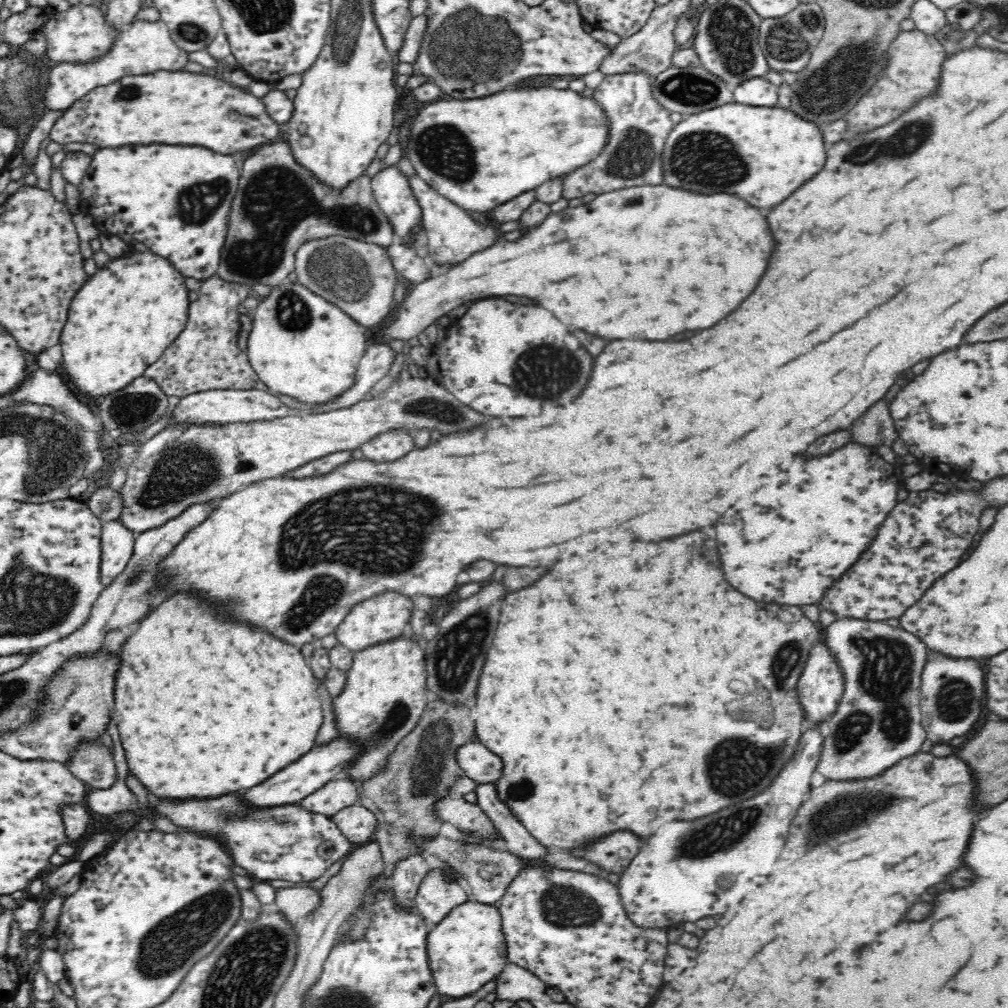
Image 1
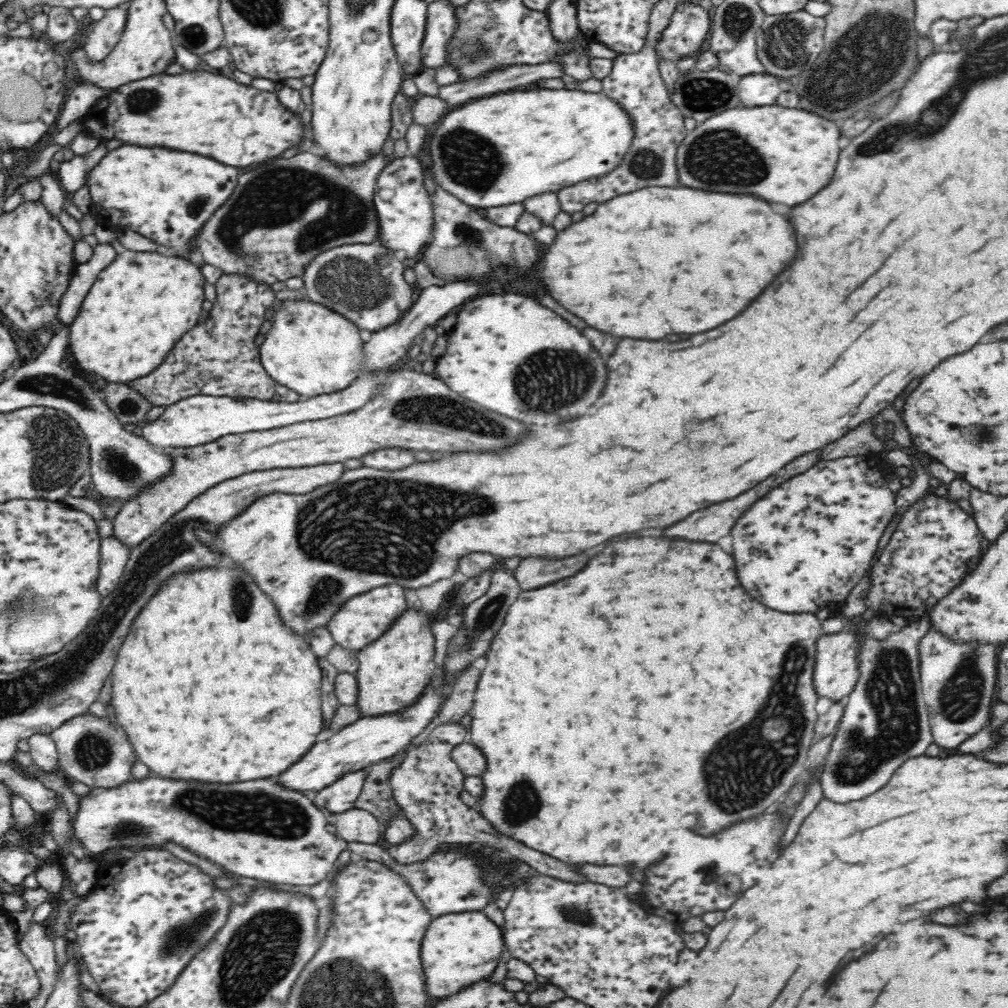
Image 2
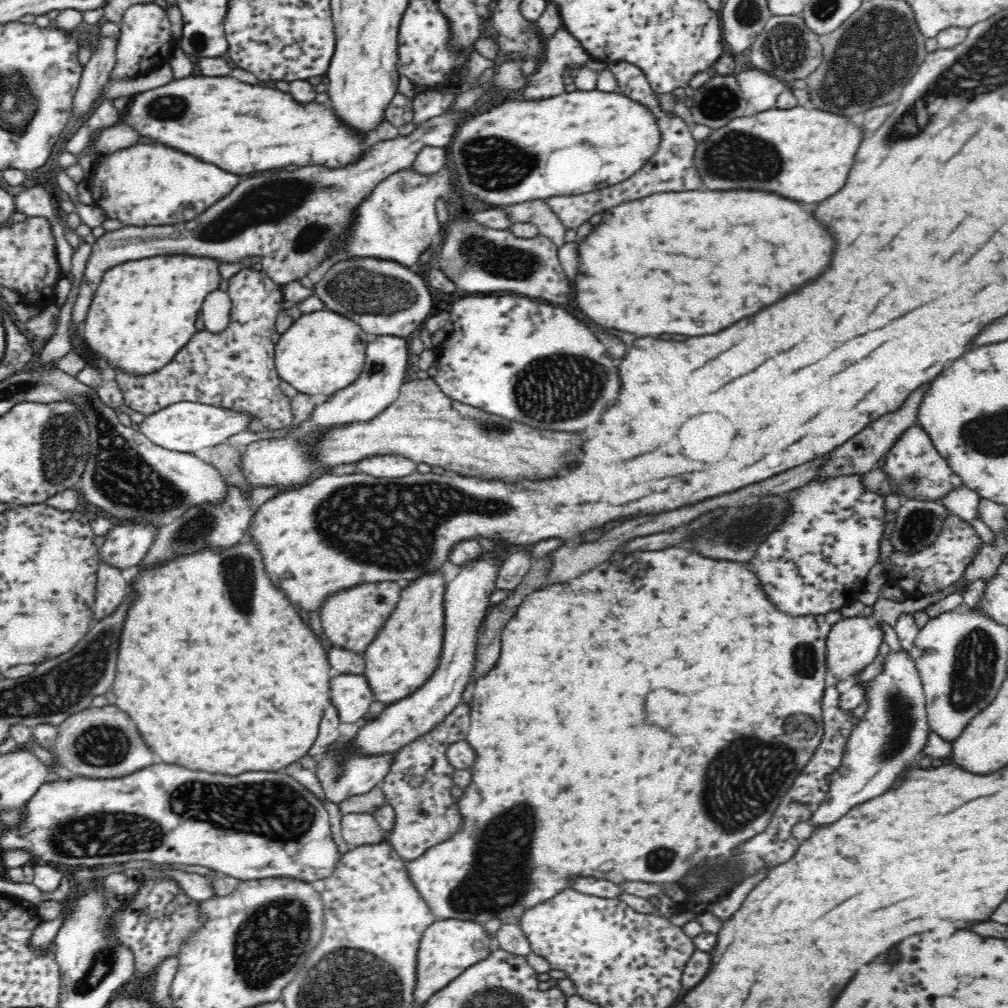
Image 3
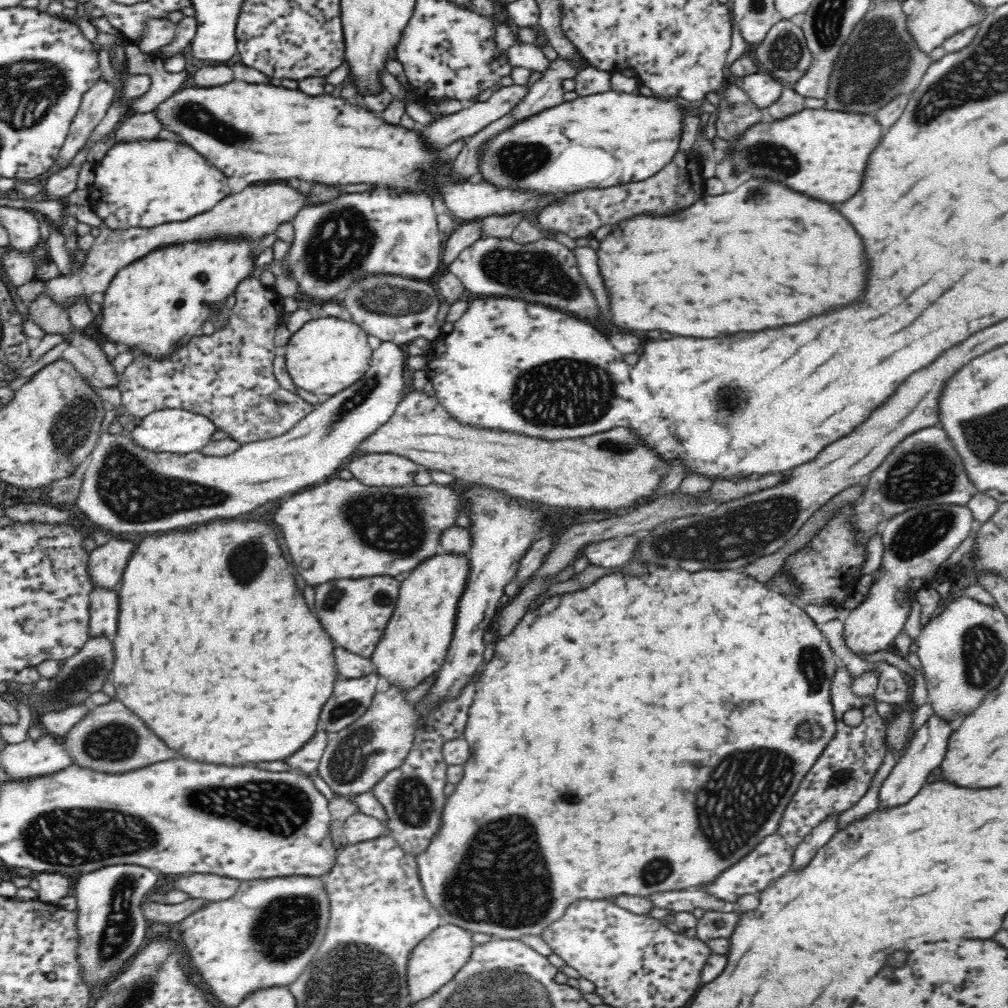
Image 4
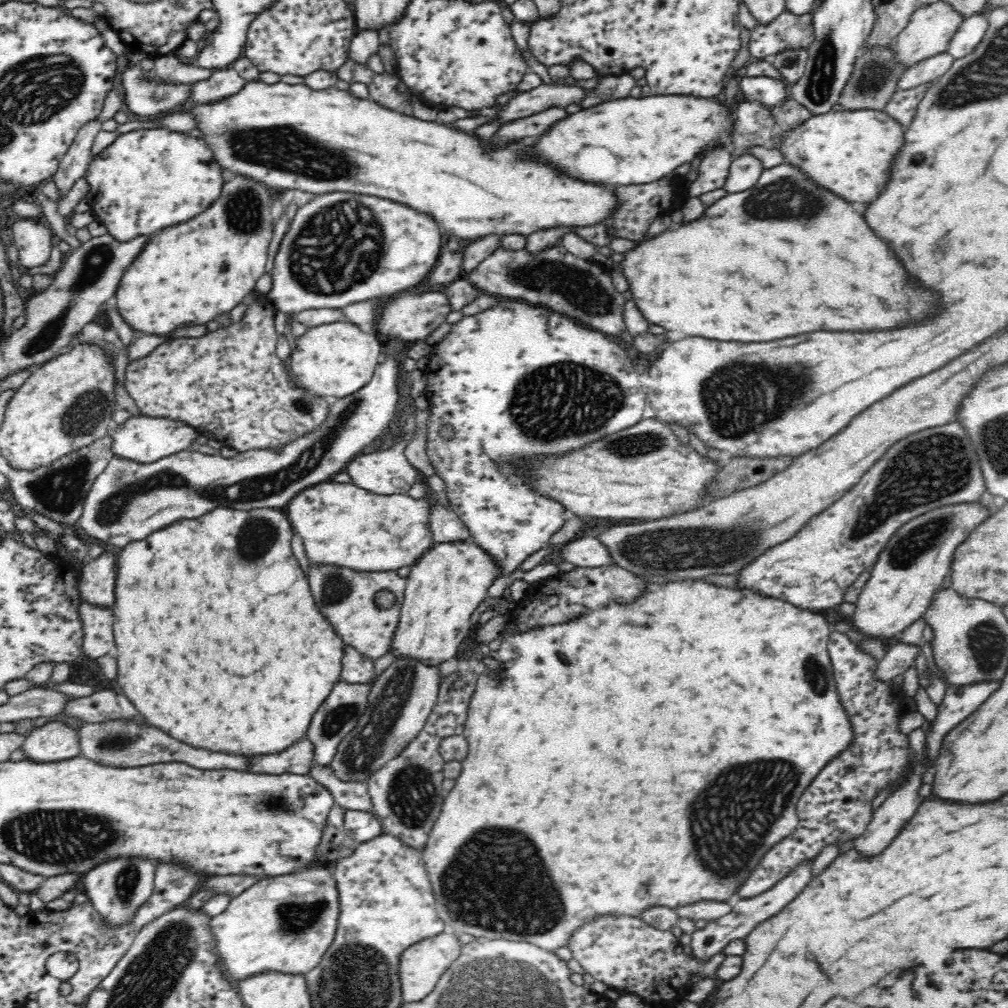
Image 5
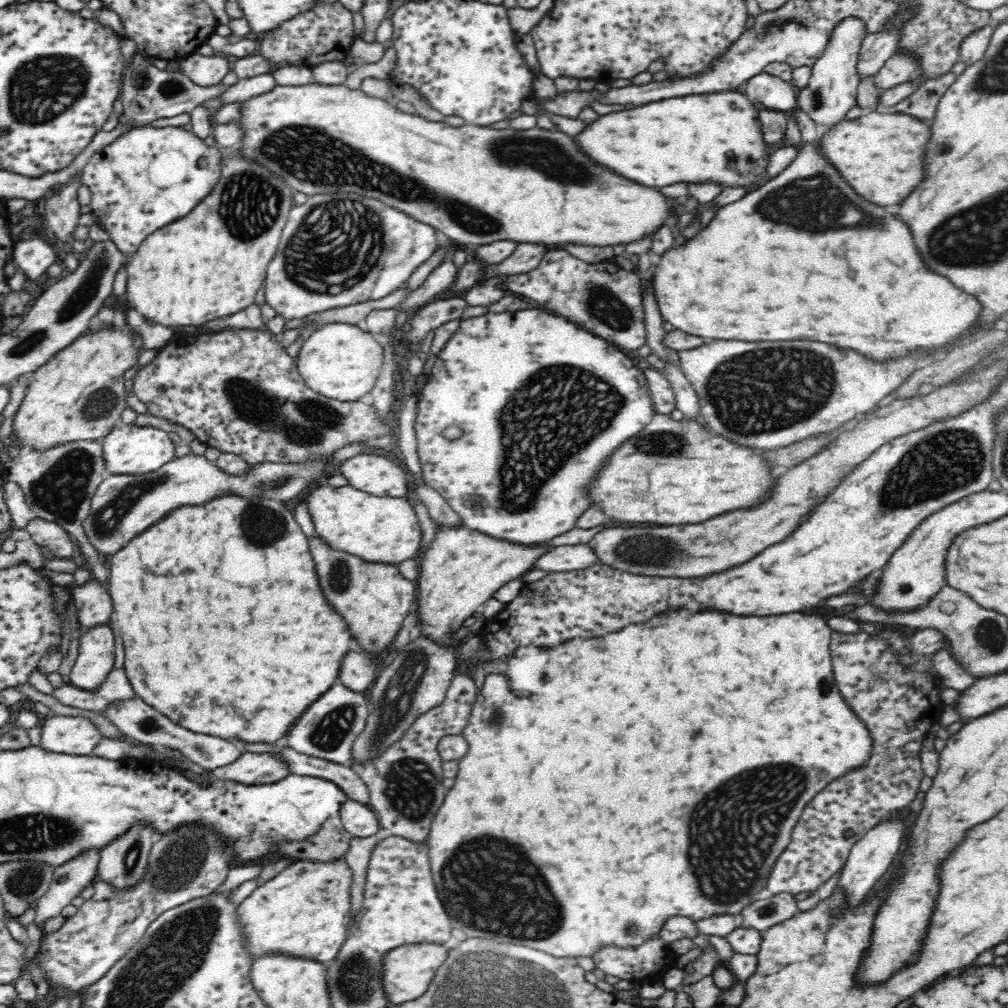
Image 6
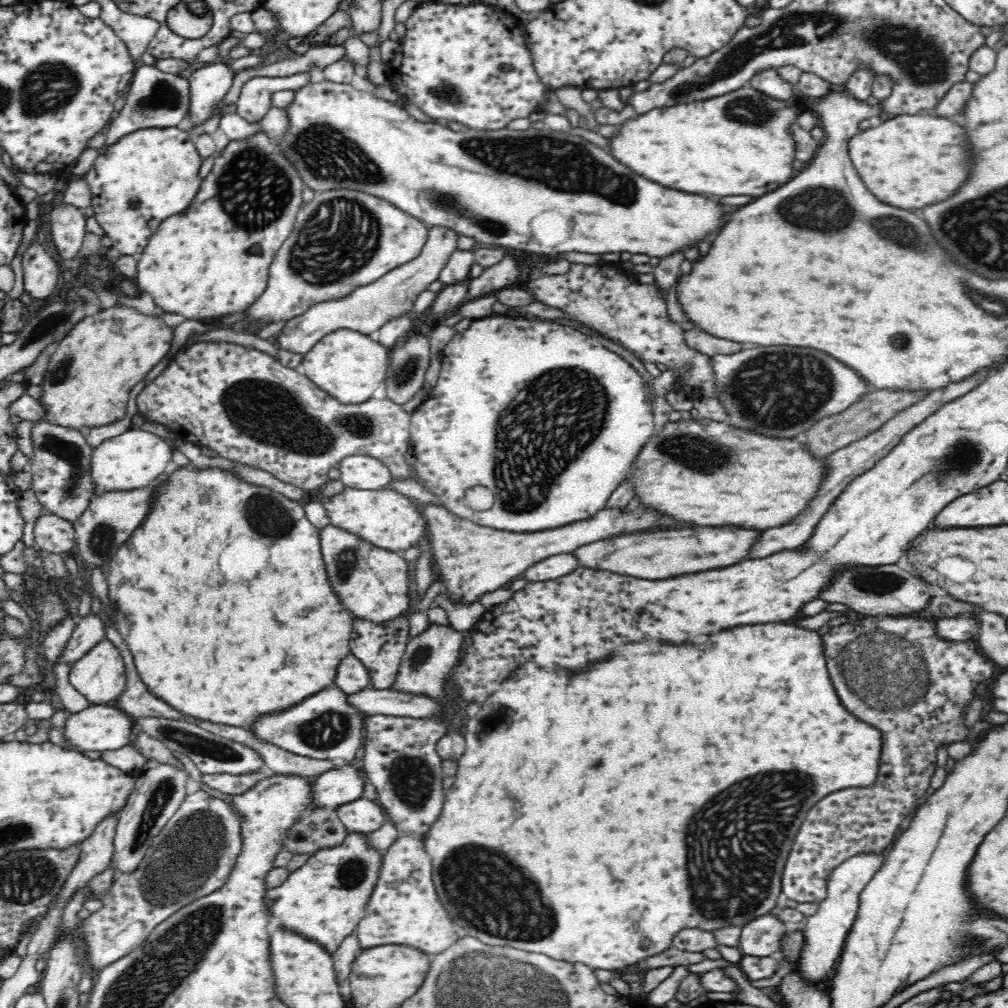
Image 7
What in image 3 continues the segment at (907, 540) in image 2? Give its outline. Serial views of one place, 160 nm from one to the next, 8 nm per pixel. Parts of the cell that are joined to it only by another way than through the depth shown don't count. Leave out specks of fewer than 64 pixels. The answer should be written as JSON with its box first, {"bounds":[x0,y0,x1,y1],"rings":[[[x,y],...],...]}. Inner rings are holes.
{"bounds":[888,514,983,598],"rings":[[[952,514],[945,520],[945,527],[934,544],[924,547],[913,555],[904,555],[894,551],[890,558],[891,569],[888,574],[893,577],[895,585],[899,586],[905,593],[912,593],[913,598],[922,598],[934,594],[934,592],[944,591],[964,577],[966,568],[974,560],[978,546],[982,544],[983,542],[974,527],[959,516]]]}

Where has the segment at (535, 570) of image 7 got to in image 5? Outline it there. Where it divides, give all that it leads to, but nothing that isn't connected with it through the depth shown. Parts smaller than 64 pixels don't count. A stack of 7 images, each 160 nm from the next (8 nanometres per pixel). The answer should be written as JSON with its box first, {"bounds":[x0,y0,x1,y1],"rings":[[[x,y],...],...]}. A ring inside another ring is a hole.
{"bounds":[559,534,611,568],"rings":[[[591,534],[574,538],[559,553],[562,561],[574,567],[596,568],[611,563],[608,549]]]}

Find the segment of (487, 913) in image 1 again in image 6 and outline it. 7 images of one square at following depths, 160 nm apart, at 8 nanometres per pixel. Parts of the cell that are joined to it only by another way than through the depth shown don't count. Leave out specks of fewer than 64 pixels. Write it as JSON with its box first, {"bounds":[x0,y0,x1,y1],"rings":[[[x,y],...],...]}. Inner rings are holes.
{"bounds":[380,944,446,1006],"rings":[[[408,944],[386,952],[382,958],[382,976],[380,976],[386,1003],[390,1006],[402,1005],[422,996],[428,990],[430,982],[444,960],[446,947],[440,944]]]}

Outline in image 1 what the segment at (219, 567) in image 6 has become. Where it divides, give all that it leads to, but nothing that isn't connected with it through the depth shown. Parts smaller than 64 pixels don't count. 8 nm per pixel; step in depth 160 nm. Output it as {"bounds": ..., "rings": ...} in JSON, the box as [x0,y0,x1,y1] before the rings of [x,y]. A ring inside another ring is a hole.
{"bounds":[114,592,322,798],"rings":[[[178,592],[170,596],[166,602],[158,604],[138,626],[134,632],[136,636],[130,636],[126,644],[122,646],[122,664],[116,672],[116,688],[114,688],[114,716],[118,720],[120,740],[126,750],[128,766],[130,770],[140,778],[140,782],[154,794],[156,798],[214,798],[226,792],[238,792],[252,788],[256,784],[262,784],[266,778],[276,774],[278,770],[286,768],[300,756],[304,756],[316,742],[316,734],[322,724],[322,702],[316,686],[316,678],[312,676],[312,670],[308,668],[302,652],[296,646],[290,646],[282,642],[276,636],[270,636],[264,628],[254,628],[250,624],[242,622],[226,622],[230,616],[220,612],[218,608],[212,608],[210,604],[202,602],[194,594]]]}

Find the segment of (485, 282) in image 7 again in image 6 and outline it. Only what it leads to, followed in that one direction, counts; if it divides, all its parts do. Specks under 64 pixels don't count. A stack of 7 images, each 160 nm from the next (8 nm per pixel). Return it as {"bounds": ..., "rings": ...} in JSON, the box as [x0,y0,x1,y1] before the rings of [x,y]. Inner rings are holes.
{"bounds":[482,243,550,280],"rings":[[[518,243],[516,250],[506,260],[492,264],[483,270],[482,277],[488,280],[494,276],[510,276],[526,274],[534,270],[540,264],[546,251],[550,250],[546,245]]]}

